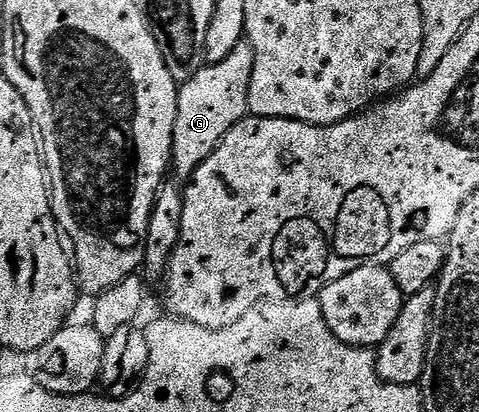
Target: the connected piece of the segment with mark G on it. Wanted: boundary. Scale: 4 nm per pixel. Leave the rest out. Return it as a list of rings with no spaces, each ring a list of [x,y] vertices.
[[[244,42],[235,47],[229,58],[221,58],[216,64],[204,63],[202,70],[179,84],[177,122],[173,126],[171,147],[171,164],[177,175],[194,176],[232,126],[248,115],[247,99],[254,61],[253,46]]]

